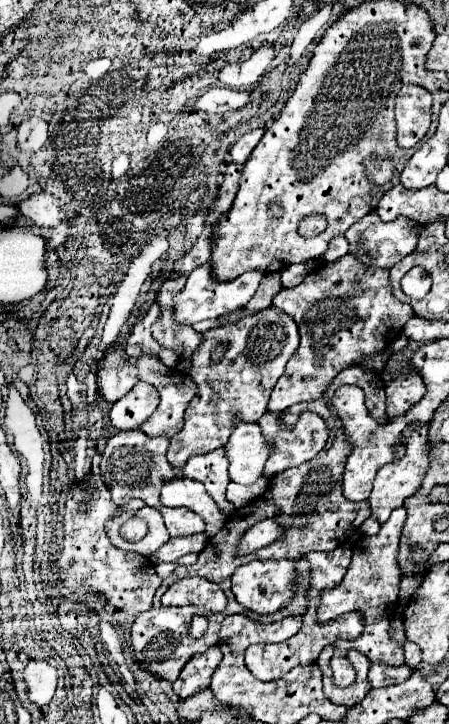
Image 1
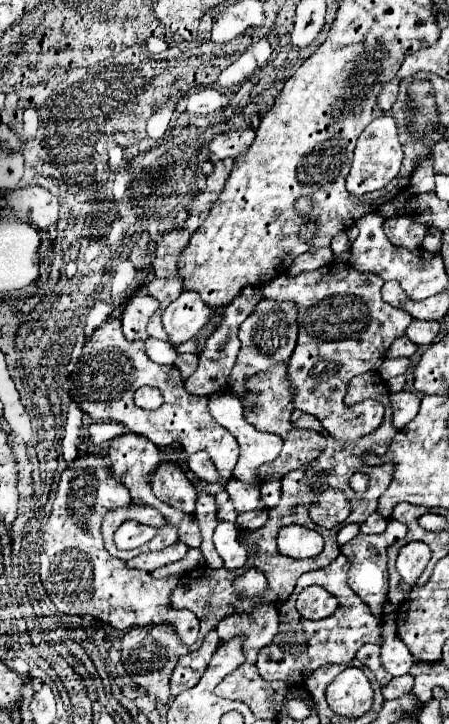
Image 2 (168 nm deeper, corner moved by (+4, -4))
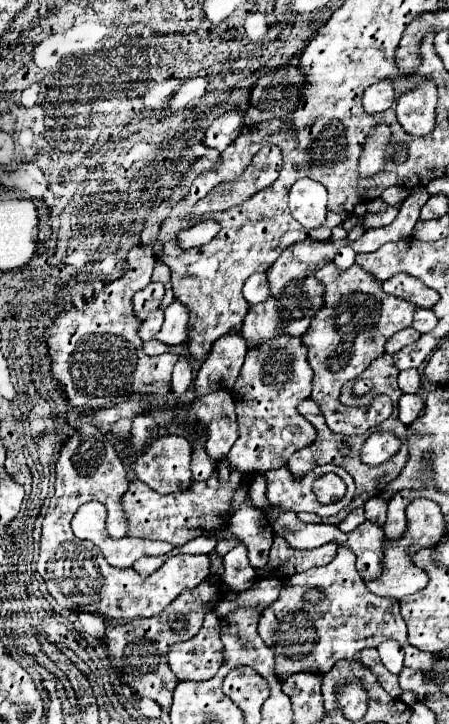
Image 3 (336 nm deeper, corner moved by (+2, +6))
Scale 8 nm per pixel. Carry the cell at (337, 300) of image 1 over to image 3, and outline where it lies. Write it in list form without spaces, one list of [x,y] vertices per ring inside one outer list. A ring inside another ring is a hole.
[[[327,264],[315,272],[319,282],[325,284],[325,306],[315,314],[303,342],[307,346],[307,362],[313,368],[313,394],[311,398],[321,404],[327,426],[337,434],[365,434],[369,428],[381,424],[391,416],[393,403],[386,395],[374,396],[368,406],[347,407],[339,402],[341,386],[363,372],[375,358],[385,354],[385,342],[399,330],[411,326],[415,304],[385,294],[381,282],[353,264],[347,272]]]

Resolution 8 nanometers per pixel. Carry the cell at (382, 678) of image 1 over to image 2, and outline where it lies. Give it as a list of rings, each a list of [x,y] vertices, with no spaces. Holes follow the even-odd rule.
[[[405,674],[405,676],[393,678],[387,686],[381,688],[381,692],[383,692],[385,700],[391,700],[391,698],[399,698],[399,696],[407,694],[411,690],[411,686],[413,686],[413,678],[411,678],[411,674]]]

